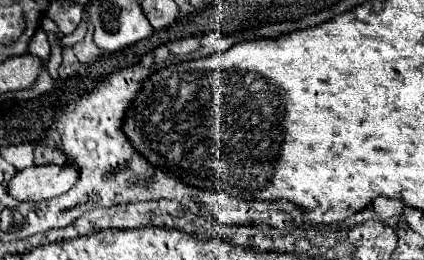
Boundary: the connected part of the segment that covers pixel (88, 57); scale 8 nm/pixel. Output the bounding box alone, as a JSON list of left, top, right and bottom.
[73,28,103,66]

